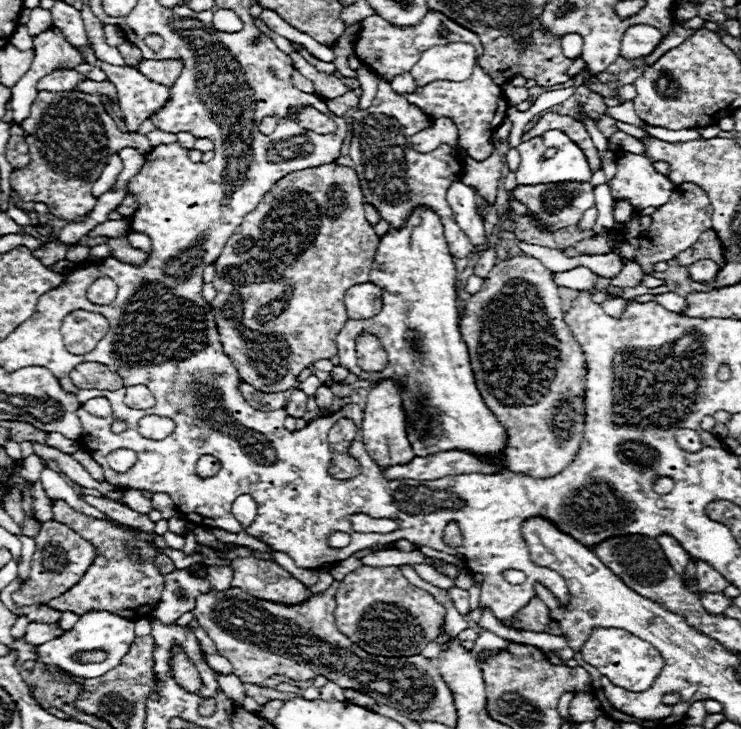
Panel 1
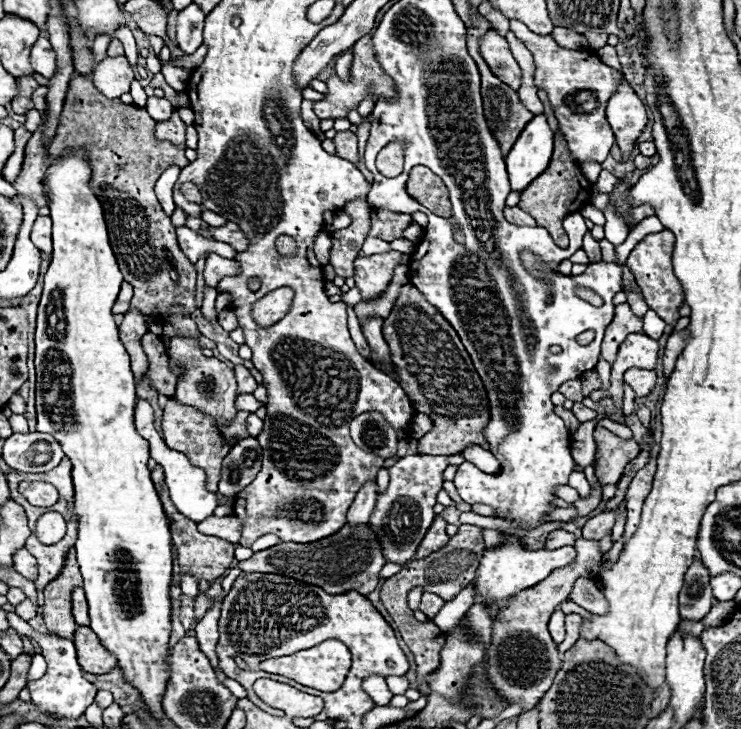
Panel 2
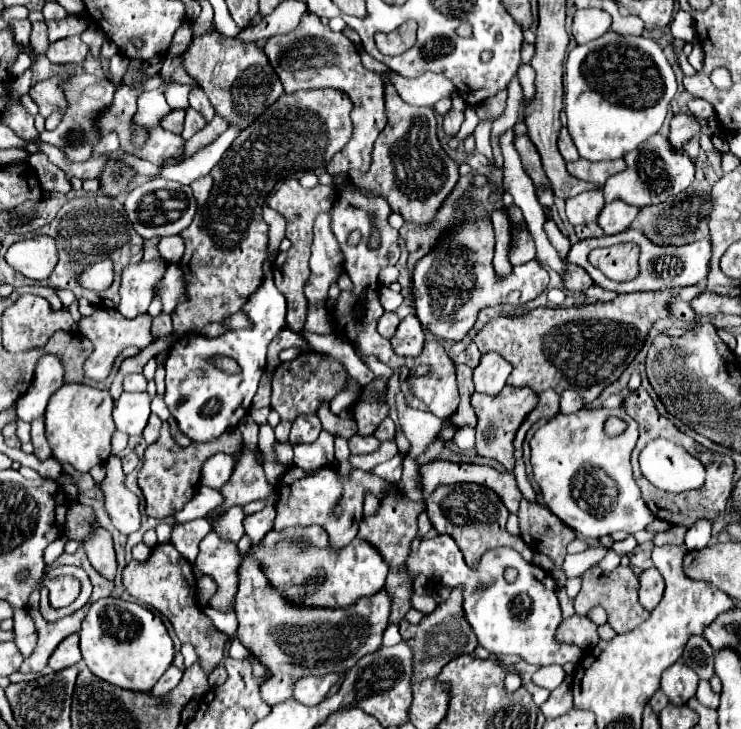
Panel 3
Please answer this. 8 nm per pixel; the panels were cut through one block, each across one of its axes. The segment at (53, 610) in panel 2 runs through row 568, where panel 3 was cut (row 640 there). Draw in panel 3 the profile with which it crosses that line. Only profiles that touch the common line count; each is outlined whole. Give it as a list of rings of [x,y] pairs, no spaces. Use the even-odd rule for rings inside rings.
[[[70,634],[58,644],[54,654],[50,656],[48,666],[52,670],[64,670],[66,666],[80,664],[80,660],[82,658],[80,658],[80,648],[78,648],[78,634]]]

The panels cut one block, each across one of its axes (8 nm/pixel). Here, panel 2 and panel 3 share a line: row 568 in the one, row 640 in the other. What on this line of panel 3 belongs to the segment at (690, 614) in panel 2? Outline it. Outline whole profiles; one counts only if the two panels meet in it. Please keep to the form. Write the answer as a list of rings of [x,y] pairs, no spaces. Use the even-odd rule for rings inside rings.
[[[692,636],[690,642],[686,642],[682,662],[688,664],[702,680],[710,680],[714,676],[714,650],[704,636]]]

